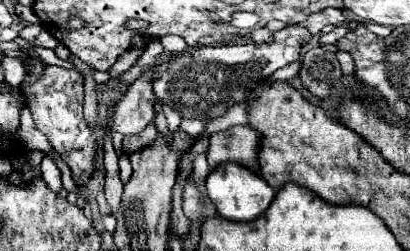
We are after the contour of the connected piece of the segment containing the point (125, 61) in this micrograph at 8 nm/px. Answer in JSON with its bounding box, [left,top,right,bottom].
[109,48,143,78]

